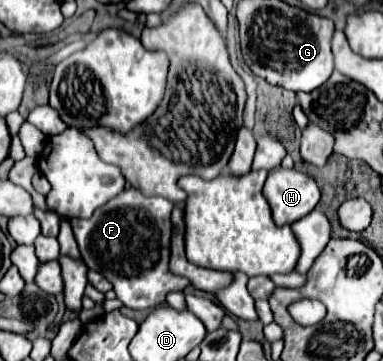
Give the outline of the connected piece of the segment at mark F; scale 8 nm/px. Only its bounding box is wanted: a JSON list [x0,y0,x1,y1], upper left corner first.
[73,186,189,310]

